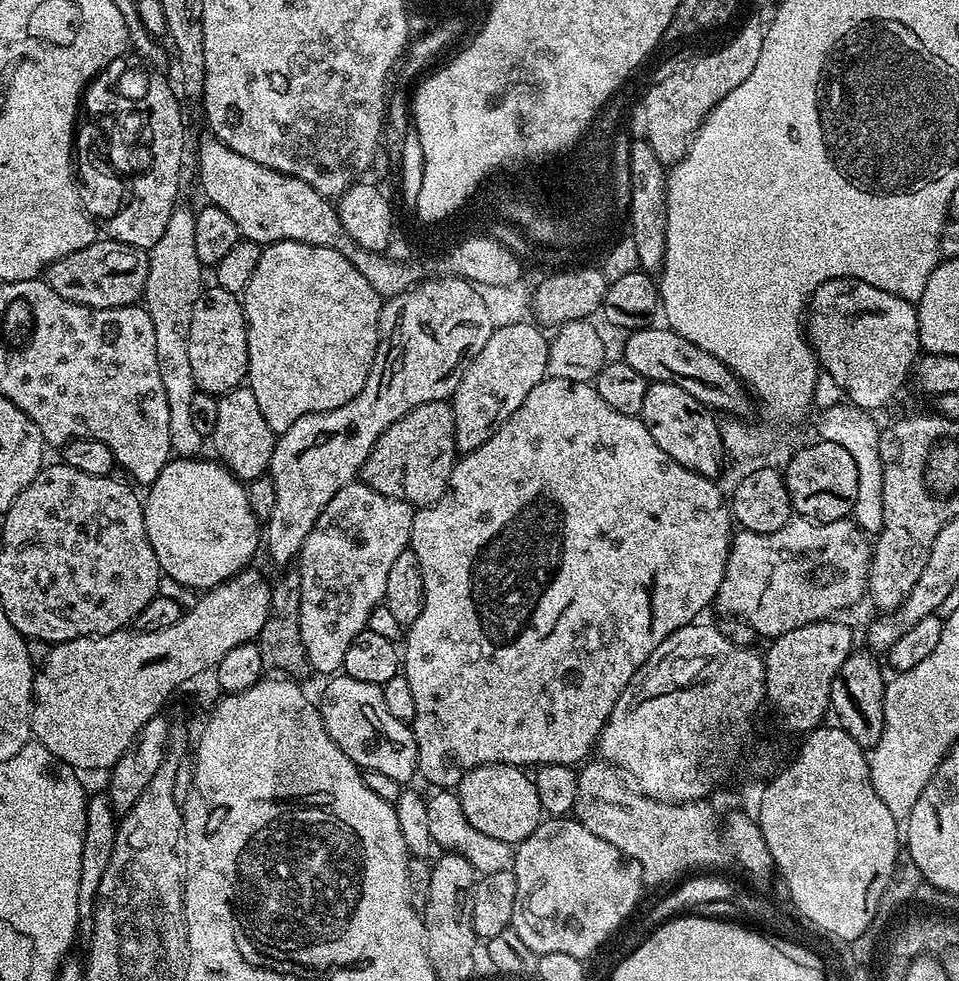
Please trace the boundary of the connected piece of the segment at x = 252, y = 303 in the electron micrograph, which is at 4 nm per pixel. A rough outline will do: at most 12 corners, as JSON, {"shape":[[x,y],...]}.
{"shape":[[267,245],[242,294],[272,432],[366,386],[382,298],[345,256]]}

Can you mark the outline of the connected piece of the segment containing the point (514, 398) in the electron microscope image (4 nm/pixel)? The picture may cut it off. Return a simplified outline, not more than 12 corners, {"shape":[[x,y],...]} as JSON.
{"shape":[[535,323],[493,327],[450,397],[478,450],[545,379]]}

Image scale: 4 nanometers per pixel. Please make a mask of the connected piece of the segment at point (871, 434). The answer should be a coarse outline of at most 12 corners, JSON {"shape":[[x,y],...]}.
{"shape":[[848,402],[828,407],[817,437],[849,451],[858,471],[852,518],[884,528],[880,426]]}

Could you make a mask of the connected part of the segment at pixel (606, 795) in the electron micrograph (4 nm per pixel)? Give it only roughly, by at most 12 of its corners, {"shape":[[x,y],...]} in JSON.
{"shape":[[611,764],[578,772],[574,818],[645,885],[726,856],[707,799],[655,800]]}

